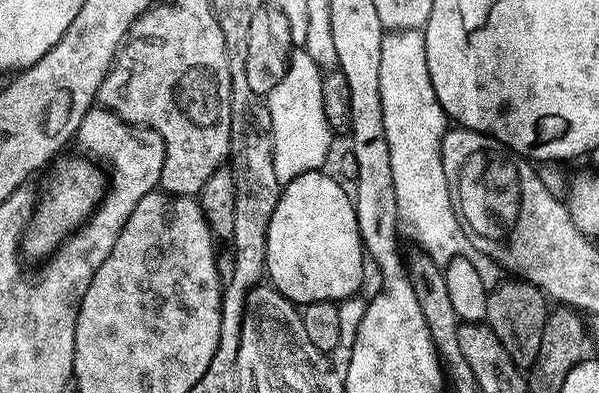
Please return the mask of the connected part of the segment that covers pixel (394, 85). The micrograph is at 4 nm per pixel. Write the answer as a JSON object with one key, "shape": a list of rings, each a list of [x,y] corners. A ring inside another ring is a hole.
{"shape":[[[423,30],[390,31],[382,41],[382,73],[380,74],[380,92],[382,93],[382,121],[386,125],[386,141],[390,145],[390,169],[394,172],[394,193],[398,213],[399,226],[417,243],[419,250],[441,265],[450,262],[454,257],[466,257],[474,269],[478,269],[478,277],[482,277],[482,285],[489,289],[502,282],[502,268],[486,253],[482,253],[472,243],[467,233],[456,218],[456,210],[450,201],[450,189],[446,181],[446,173],[442,169],[442,137],[450,130],[450,120],[444,114],[442,105],[434,93],[434,85],[430,81],[430,69],[426,69],[426,41]]]}

